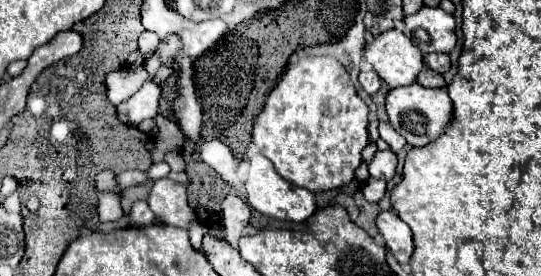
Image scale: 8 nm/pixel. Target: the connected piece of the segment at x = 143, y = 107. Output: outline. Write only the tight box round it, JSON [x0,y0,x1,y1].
[117,80,161,128]

